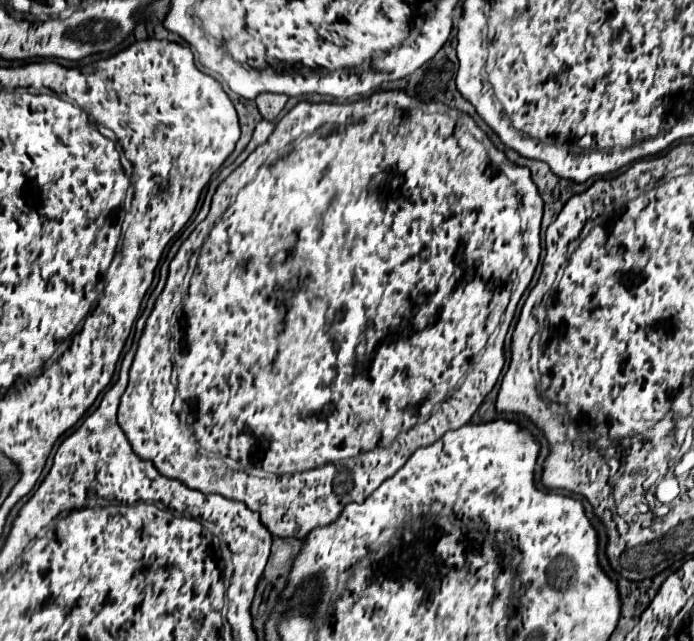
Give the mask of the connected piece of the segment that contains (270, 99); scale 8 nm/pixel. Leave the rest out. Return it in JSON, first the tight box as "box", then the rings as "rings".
{"box":[256,93,288,121],"rings":[[[262,93],[256,97],[256,105],[266,121],[276,121],[276,117],[284,109],[286,101],[288,101],[286,95],[272,95],[272,93]]]}

